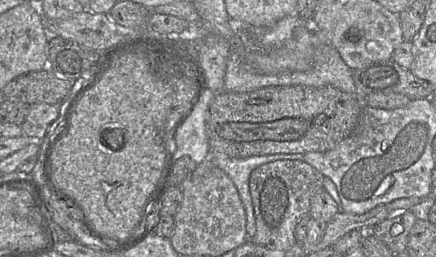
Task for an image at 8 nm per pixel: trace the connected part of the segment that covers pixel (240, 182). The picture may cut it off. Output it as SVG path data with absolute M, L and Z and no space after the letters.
M211 153L209 158L228 175L238 190L246 212L246 236L248 241L254 237L256 232L254 208L249 190L251 173L259 166L269 162L278 160L304 161L304 154L271 154L238 159L231 158L223 153Z

